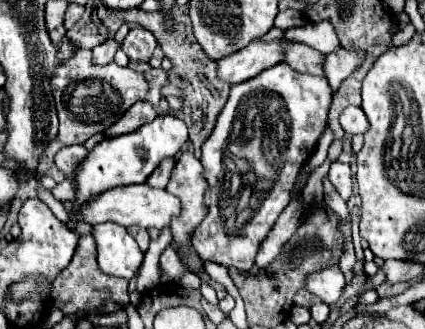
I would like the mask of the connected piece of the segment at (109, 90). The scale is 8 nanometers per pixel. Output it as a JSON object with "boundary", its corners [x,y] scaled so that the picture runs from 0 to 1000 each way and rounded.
{"boundary":[[[193,146],[169,182],[127,207],[127,231],[118,237],[118,267],[136,334],[141,401],[108,444],[108,462],[99,462],[99,486],[89,492],[89,523],[113,517],[127,498],[127,468],[141,450],[165,438],[193,438],[212,413],[259,389],[259,377],[278,371],[311,316],[339,304],[353,274],[353,255],[334,219],[320,219],[311,207],[287,207],[268,188],[249,201],[221,201],[212,182],[216,182],[216,158],[207,146]]]}

